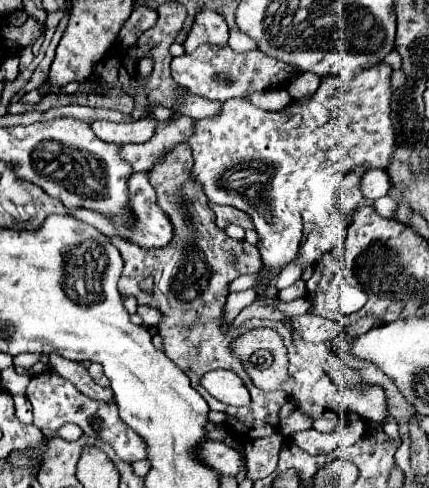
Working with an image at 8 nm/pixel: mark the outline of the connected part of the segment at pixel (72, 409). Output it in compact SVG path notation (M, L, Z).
M47 370L45 374L39 374L39 376L31 378L31 382L27 386L27 398L33 406L33 424L37 428L55 432L63 424L73 422L87 436L93 436L93 438L99 438L99 440L107 442L123 462L135 462L135 460L145 458L143 440L119 418L115 402L99 402L99 400L93 400L93 398L85 396L71 382L61 378L55 370Z

